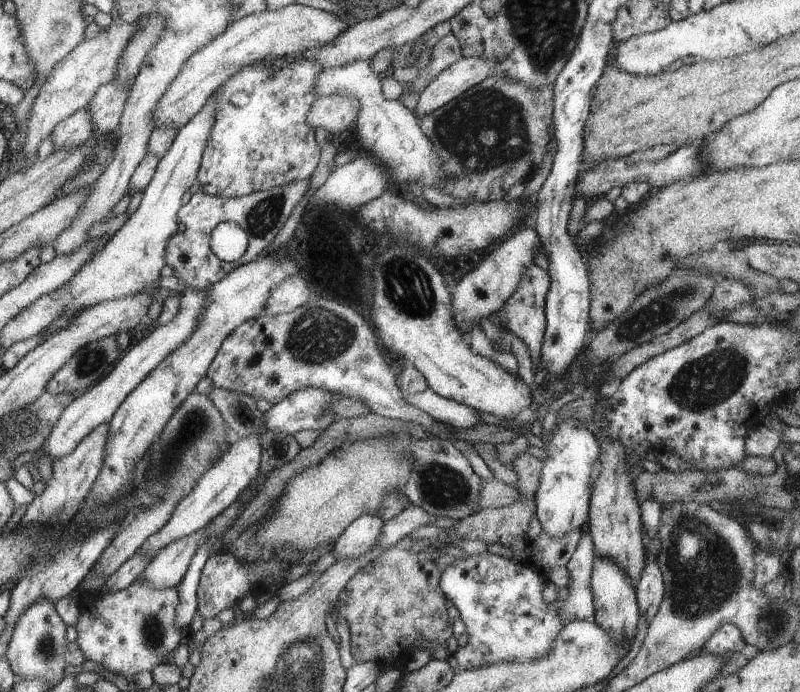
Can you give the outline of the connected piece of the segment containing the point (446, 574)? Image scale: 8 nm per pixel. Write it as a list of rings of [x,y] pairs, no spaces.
[[[487,551],[484,554],[468,554],[465,558],[454,558],[454,562],[444,568],[440,574],[438,582],[440,590],[450,602],[453,602],[468,635],[468,644],[459,648],[447,660],[452,666],[454,673],[486,666],[486,664],[498,664],[498,662],[532,662],[536,658],[546,656],[552,646],[556,636],[565,624],[558,618],[557,610],[543,598],[544,588],[547,584],[542,578],[542,574],[537,575],[534,568],[524,566],[512,559],[503,558],[501,555],[492,555]]]

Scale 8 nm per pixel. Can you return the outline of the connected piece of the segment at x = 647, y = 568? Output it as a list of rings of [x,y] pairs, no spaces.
[[[648,552],[644,560],[644,570],[640,574],[640,580],[636,582],[635,592],[640,615],[650,623],[664,599],[664,580],[655,556],[650,556]]]

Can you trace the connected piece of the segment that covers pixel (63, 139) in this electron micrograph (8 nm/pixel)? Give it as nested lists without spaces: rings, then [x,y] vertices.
[[[87,107],[74,112],[53,129],[52,142],[56,149],[74,150],[92,138],[94,126]]]

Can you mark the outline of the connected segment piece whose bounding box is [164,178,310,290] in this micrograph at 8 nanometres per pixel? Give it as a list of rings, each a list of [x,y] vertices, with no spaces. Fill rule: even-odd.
[[[310,178],[237,198],[216,197],[204,194],[204,192],[194,194],[178,210],[179,230],[168,238],[164,262],[174,270],[175,276],[180,278],[187,288],[209,290],[216,282],[222,281],[235,269],[258,259],[258,256],[264,252],[264,248],[282,230],[284,222],[290,218],[292,210],[306,196],[308,190],[310,190]],[[226,221],[238,224],[249,236],[246,253],[239,260],[230,263],[216,258],[210,249],[211,233],[218,224]]]

